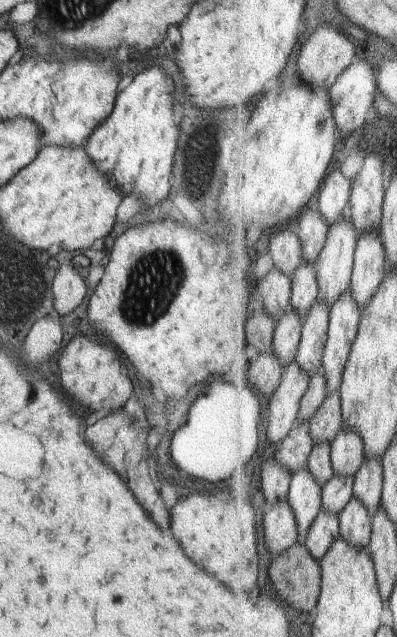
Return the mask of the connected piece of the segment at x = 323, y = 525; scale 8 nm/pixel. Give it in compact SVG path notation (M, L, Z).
M322 511L318 522L310 531L307 546L310 552L319 560L324 560L334 545L343 538L340 515Z

